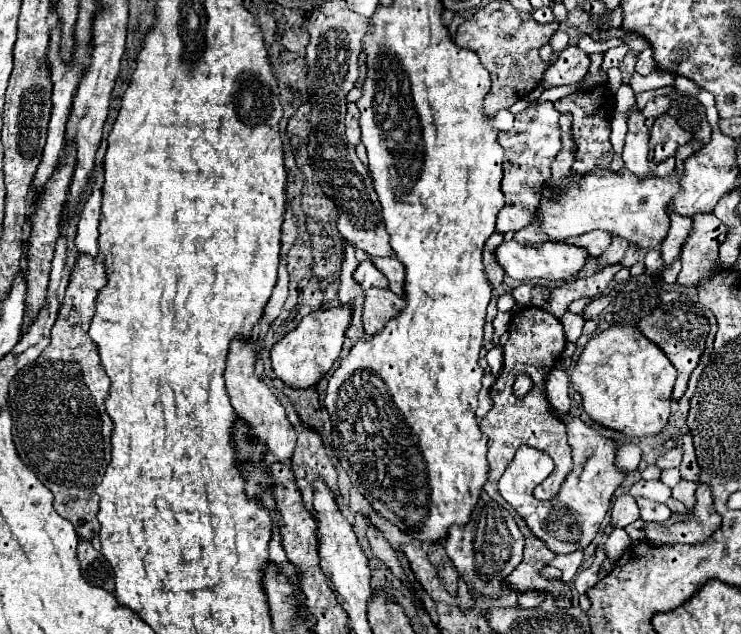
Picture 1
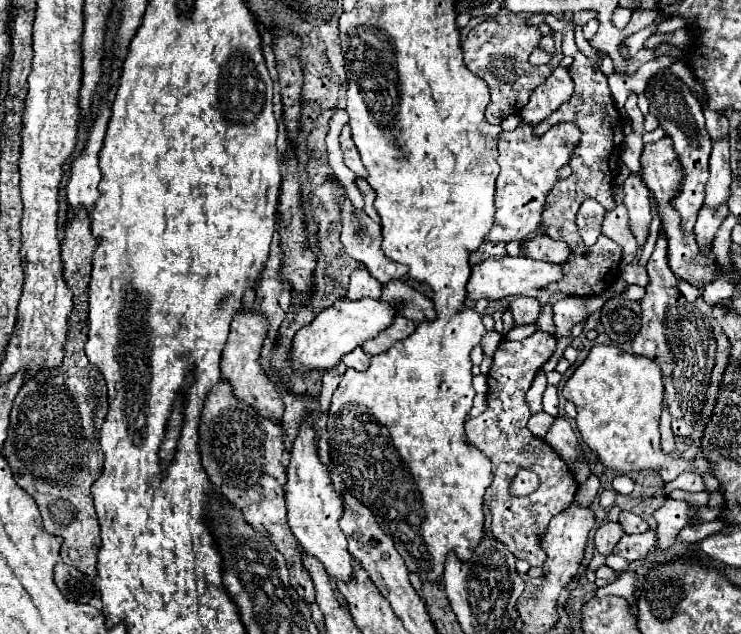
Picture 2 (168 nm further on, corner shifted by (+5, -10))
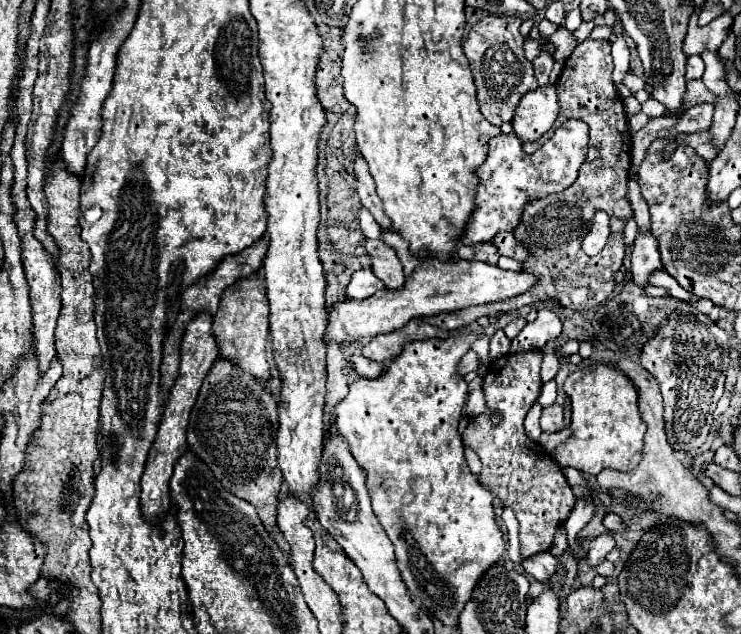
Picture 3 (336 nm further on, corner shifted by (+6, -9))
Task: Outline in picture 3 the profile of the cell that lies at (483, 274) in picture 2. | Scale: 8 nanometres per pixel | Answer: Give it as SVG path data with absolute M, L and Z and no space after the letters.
M426 259L422 261L416 271L406 279L406 283L398 289L382 289L376 295L356 301L356 299L344 299L330 307L328 311L328 325L324 333L324 343L330 345L332 341L340 347L360 341L370 341L372 337L388 331L400 329L404 323L408 323L414 317L426 317L436 313L448 313L458 311L470 305L486 305L494 301L504 301L510 297L516 297L530 287L538 283L538 277L534 277L528 271L506 271L498 265L488 265L482 261L462 261L462 259L450 259L450 261L438 261L438 259Z

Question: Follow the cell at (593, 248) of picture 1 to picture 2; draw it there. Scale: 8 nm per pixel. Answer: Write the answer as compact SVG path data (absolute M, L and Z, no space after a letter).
M533 236L521 242L525 246L525 256L533 260L543 260L543 262L553 262L561 264L565 258L571 254L571 250L565 246L565 242L551 240L549 236Z

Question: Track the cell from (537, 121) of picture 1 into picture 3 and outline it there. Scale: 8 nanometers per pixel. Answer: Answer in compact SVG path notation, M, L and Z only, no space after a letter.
M568 119L556 133L532 155L524 153L522 141L510 135L492 137L488 143L488 159L478 167L478 177L482 181L476 197L476 209L466 225L466 233L462 237L464 245L476 245L480 241L492 241L498 231L512 231L516 223L520 223L520 213L524 213L524 205L528 201L548 197L550 193L560 193L570 187L578 169L586 159L588 151L588 125L578 119Z

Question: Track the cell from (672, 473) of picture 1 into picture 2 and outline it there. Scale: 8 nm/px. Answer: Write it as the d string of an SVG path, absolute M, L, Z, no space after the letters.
M593 346L587 360L573 372L563 388L563 396L575 404L577 408L577 428L581 432L583 442L591 448L595 458L611 470L617 472L637 472L637 470L655 470L663 476L663 482L675 480L681 472L693 474L713 474L713 466L707 458L695 458L689 462L675 462L665 456L659 448L659 416L661 416L661 400L663 400L663 382L661 370L649 358L641 358L629 352L623 352L615 346Z

